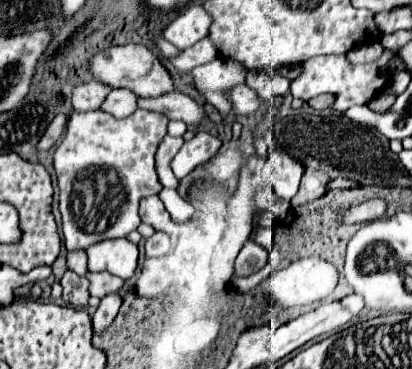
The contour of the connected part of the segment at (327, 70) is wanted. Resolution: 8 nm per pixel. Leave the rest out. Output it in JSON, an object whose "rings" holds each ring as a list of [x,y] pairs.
{"rings":[[[385,51],[385,59],[381,63],[369,63],[365,67],[351,67],[345,55],[319,55],[303,63],[301,75],[291,83],[291,95],[301,99],[311,99],[321,93],[335,93],[337,101],[333,103],[335,111],[345,111],[349,105],[363,105],[365,101],[373,99],[387,83],[387,61],[391,59],[391,51]]]}

